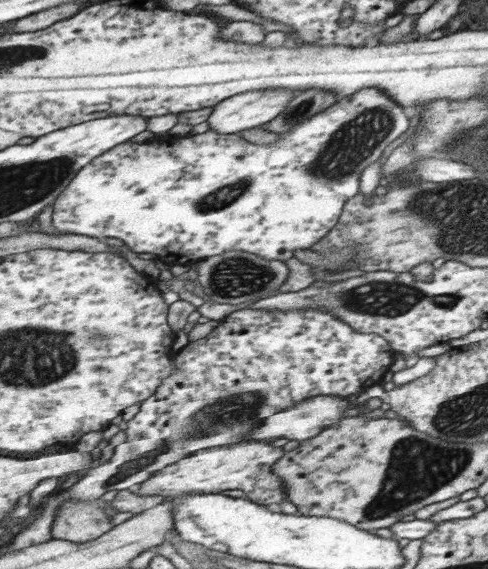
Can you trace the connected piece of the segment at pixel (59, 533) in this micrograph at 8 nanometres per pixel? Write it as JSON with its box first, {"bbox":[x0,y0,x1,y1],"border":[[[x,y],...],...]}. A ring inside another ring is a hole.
{"bbox":[53,498,118,544],"border":[[[102,498],[93,501],[68,501],[58,511],[53,526],[53,536],[56,539],[69,540],[80,544],[95,541],[115,529],[112,520],[114,520],[116,514],[118,514],[118,509]]]}

